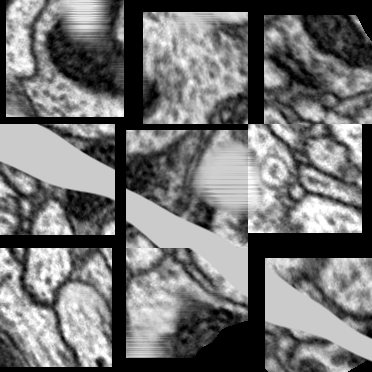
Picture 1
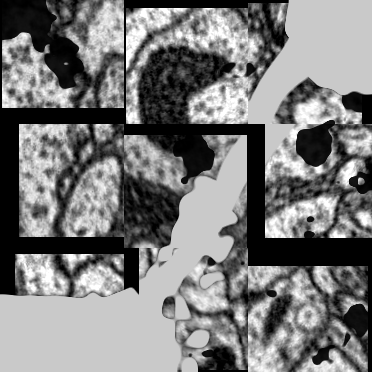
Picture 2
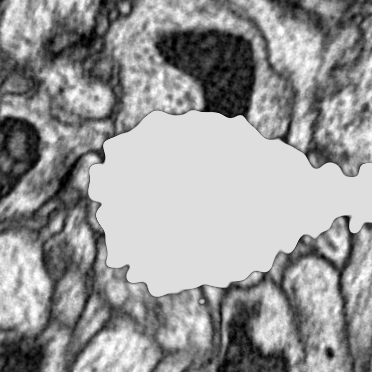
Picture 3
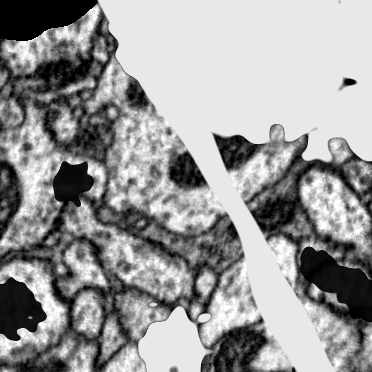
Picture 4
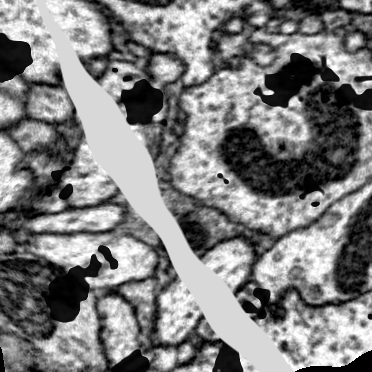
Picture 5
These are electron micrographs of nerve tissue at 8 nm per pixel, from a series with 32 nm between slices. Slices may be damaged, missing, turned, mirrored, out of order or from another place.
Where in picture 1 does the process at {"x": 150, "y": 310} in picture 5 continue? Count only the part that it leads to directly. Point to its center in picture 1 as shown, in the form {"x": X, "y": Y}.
{"x": 97, "y": 273}

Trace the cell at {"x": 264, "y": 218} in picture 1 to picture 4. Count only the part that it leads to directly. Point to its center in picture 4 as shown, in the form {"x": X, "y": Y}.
{"x": 140, "y": 313}

